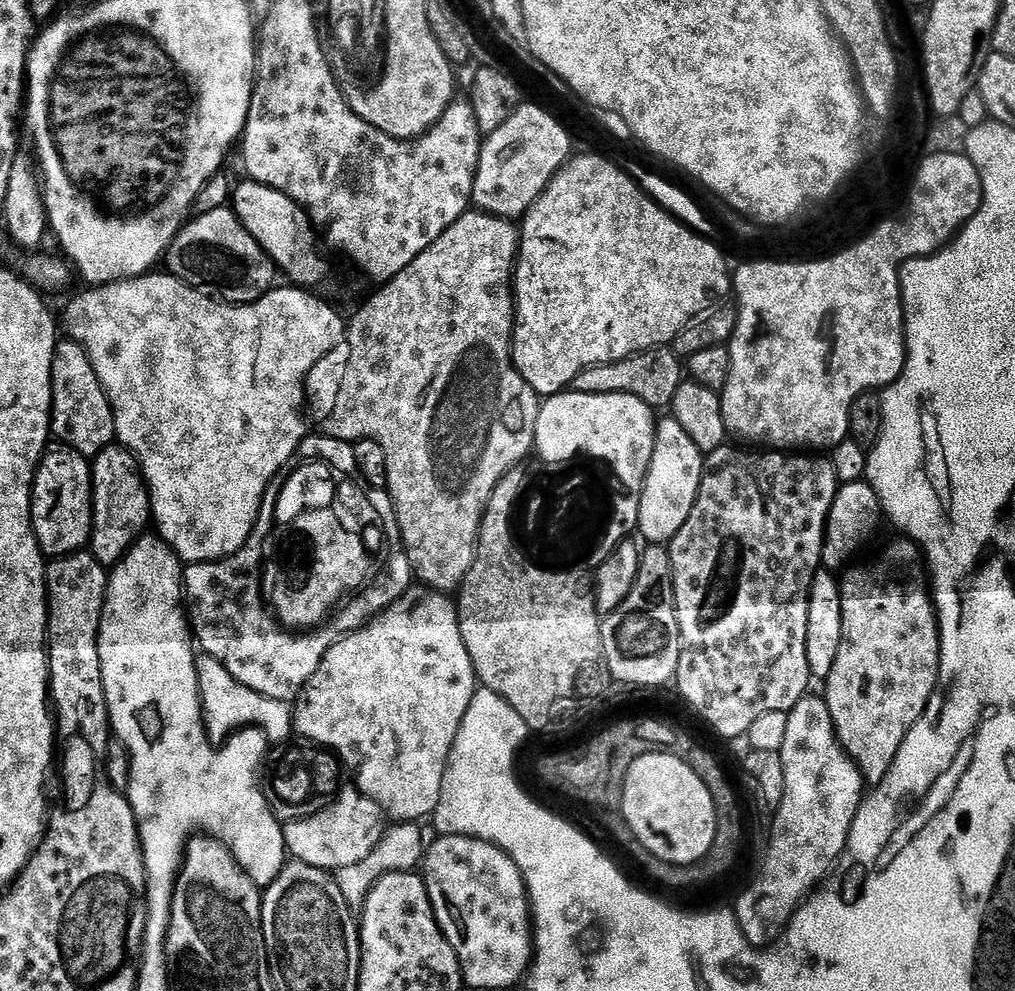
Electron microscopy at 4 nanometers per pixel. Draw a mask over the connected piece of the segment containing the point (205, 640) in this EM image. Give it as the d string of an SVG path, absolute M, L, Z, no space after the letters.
M279 479L270 482L262 498L256 525L244 547L222 560L187 565L182 572L182 583L186 615L195 643L217 659L242 686L266 698L292 702L336 643L338 632L324 626L311 634L293 634L277 623L266 603L265 593L264 596L260 593L260 567L264 564L264 555L276 548L275 542L268 540L268 535L278 528L275 506L280 487Z

